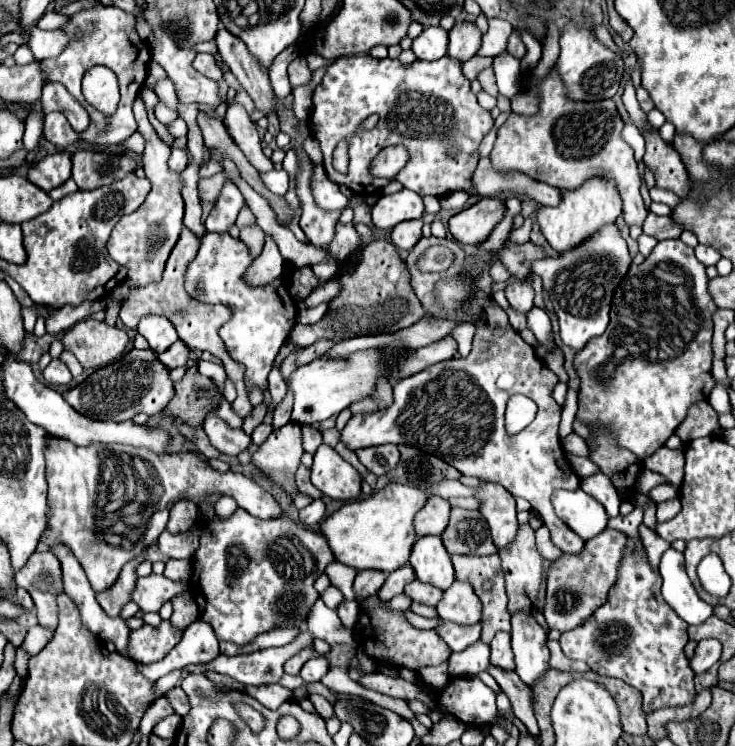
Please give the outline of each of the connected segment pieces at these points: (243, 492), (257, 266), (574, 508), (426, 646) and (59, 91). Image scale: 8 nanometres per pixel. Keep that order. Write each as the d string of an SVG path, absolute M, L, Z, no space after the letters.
M51 438L51 446L47 448L47 482L49 482L49 526L43 532L45 544L61 542L73 550L77 560L81 562L91 586L95 592L103 592L109 586L115 584L119 578L123 566L131 562L131 558L137 558L143 550L153 546L159 538L159 534L165 530L165 524L169 520L169 508L173 502L181 498L209 498L213 494L227 494L237 500L237 505L249 514L271 520L285 516L285 510L279 506L279 502L263 490L259 484L255 484L251 478L245 478L243 474L235 472L217 472L207 462L201 462L191 452L181 454L165 454L157 456L145 448L133 448L133 446L107 446L107 444L91 444L85 448L79 448L71 444L69 440Z
M267 236L261 254L253 261L243 275L243 280L251 286L268 284L283 272L283 258L275 246L275 242Z
M581 488L567 492L559 490L553 494L553 506L557 516L585 542L601 534L607 526L607 512L595 498L585 494Z
M399 594L389 602L389 612L377 608L377 598L369 598L361 606L359 622L355 624L355 640L359 646L367 650L371 658L377 662L391 662L395 666L407 666L411 670L417 670L421 666L437 666L449 658L449 646L435 634L435 630L417 630L413 628L405 616L403 610L409 610L411 598L407 594Z
M47 82L42 88L41 106L43 112L63 112L75 132L79 132L79 104L77 100L65 90L63 84Z

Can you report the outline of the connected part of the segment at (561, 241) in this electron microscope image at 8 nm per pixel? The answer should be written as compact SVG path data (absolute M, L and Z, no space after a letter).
M591 178L581 188L563 192L563 200L555 208L543 206L537 214L539 226L543 236L547 238L549 246L557 254L565 254L567 250L573 250L581 242L587 242L587 238L595 236L603 226L613 224L621 216L621 198L611 182L603 182L603 178Z

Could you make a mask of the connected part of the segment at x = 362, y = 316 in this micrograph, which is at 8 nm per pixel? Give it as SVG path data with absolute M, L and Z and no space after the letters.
M387 240L369 242L357 256L355 270L351 274L341 274L341 282L343 290L337 298L331 300L325 318L313 326L295 324L289 336L291 342L295 342L297 346L311 346L319 338L343 340L353 336L397 332L419 322L425 316L415 290L411 290L411 274L407 272L405 262L399 258L397 248Z

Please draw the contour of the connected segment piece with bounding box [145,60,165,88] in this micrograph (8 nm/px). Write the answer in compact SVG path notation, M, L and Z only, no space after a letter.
M151 60L151 62L149 62L149 70L147 70L147 80L145 80L145 84L147 84L149 88L153 88L153 82L159 80L159 78L165 78L165 70L163 70L155 60Z

